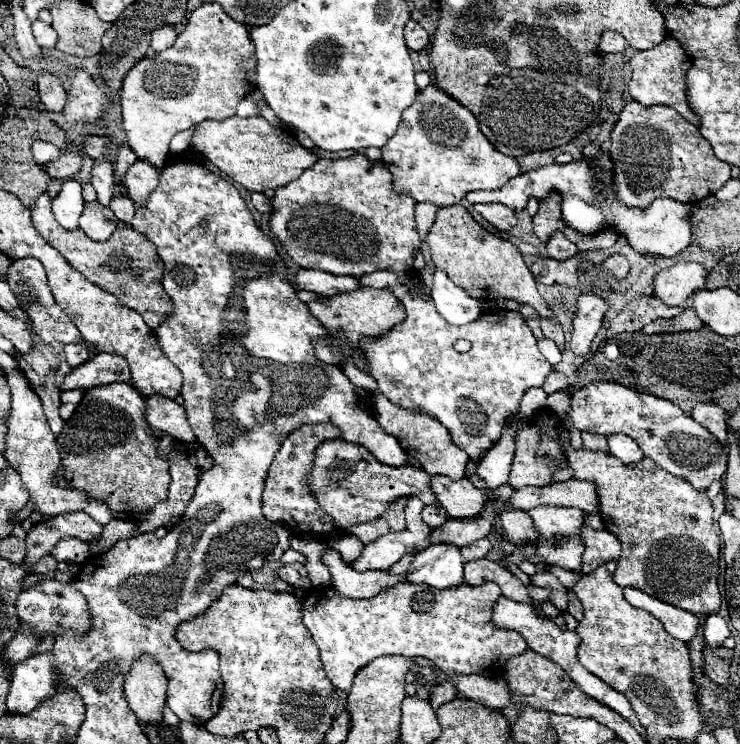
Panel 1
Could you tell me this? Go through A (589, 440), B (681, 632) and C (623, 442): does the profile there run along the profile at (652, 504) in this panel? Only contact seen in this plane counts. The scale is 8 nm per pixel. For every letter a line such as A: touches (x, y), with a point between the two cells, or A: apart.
A: touches (594, 450)
B: touches (663, 601)
C: touches (624, 462)

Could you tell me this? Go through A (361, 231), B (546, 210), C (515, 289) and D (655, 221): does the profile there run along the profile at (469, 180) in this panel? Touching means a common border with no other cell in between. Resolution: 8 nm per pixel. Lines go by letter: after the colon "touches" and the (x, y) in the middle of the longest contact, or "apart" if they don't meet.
A: touches (393, 187)
B: apart
C: touches (449, 205)
D: touches (493, 189)

